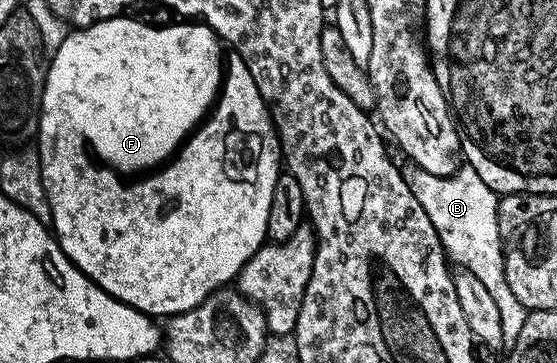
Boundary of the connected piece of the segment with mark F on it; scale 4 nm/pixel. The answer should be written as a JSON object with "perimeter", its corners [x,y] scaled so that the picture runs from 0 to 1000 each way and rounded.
{"perimeter":[[[230,47],[185,52],[160,74],[131,83],[131,96],[110,113],[95,163],[92,154],[72,303],[72,485],[90,554],[90,625],[122,716],[212,829],[262,868],[307,873],[348,851],[372,813],[415,782],[409,777],[429,760],[442,719],[449,719],[460,689],[474,678],[481,658],[485,554],[492,543],[492,510],[506,479],[503,377],[496,369],[496,342],[488,336],[488,309],[470,256],[463,256],[463,234],[456,234],[456,212],[449,212],[449,190],[442,190],[431,154],[415,154],[402,231],[395,240],[397,121],[379,74],[355,58],[271,74],[251,52],[223,50]]]}

